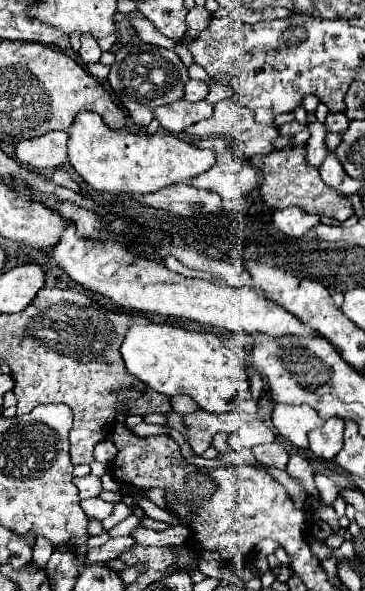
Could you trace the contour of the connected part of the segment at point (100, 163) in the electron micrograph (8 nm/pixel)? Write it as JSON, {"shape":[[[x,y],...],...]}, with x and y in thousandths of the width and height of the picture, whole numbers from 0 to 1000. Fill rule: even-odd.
{"shape":[[[219,190],[186,217],[186,274],[258,321],[405,328],[564,291],[586,274],[581,254],[548,254],[477,227],[356,227],[301,220],[268,193]]]}

